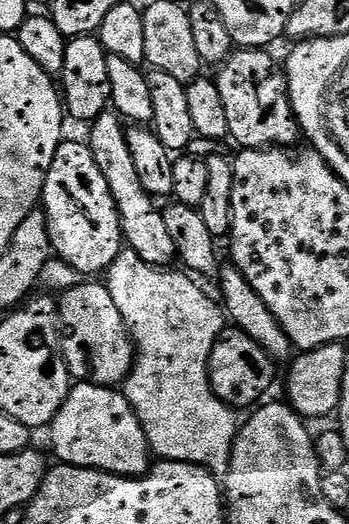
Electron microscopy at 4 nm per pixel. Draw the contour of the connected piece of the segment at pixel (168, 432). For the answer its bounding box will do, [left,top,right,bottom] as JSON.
[104,248,240,476]

